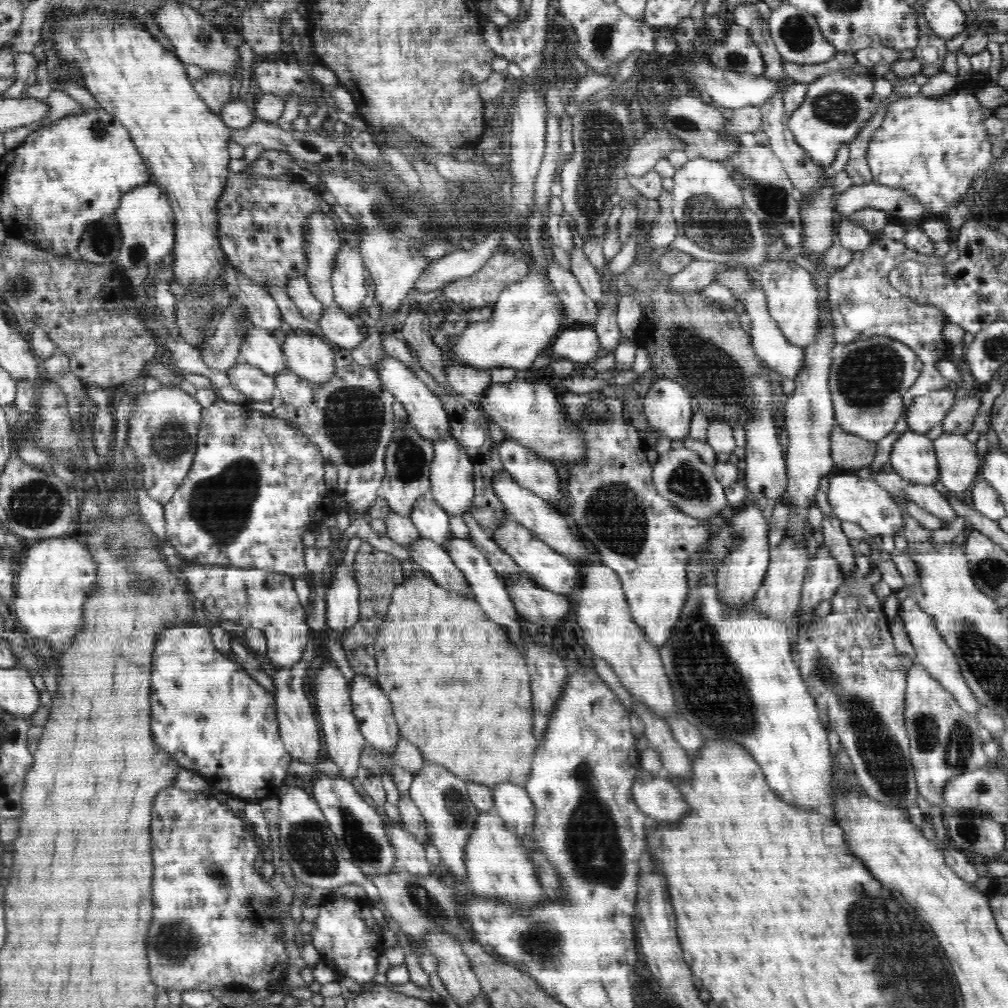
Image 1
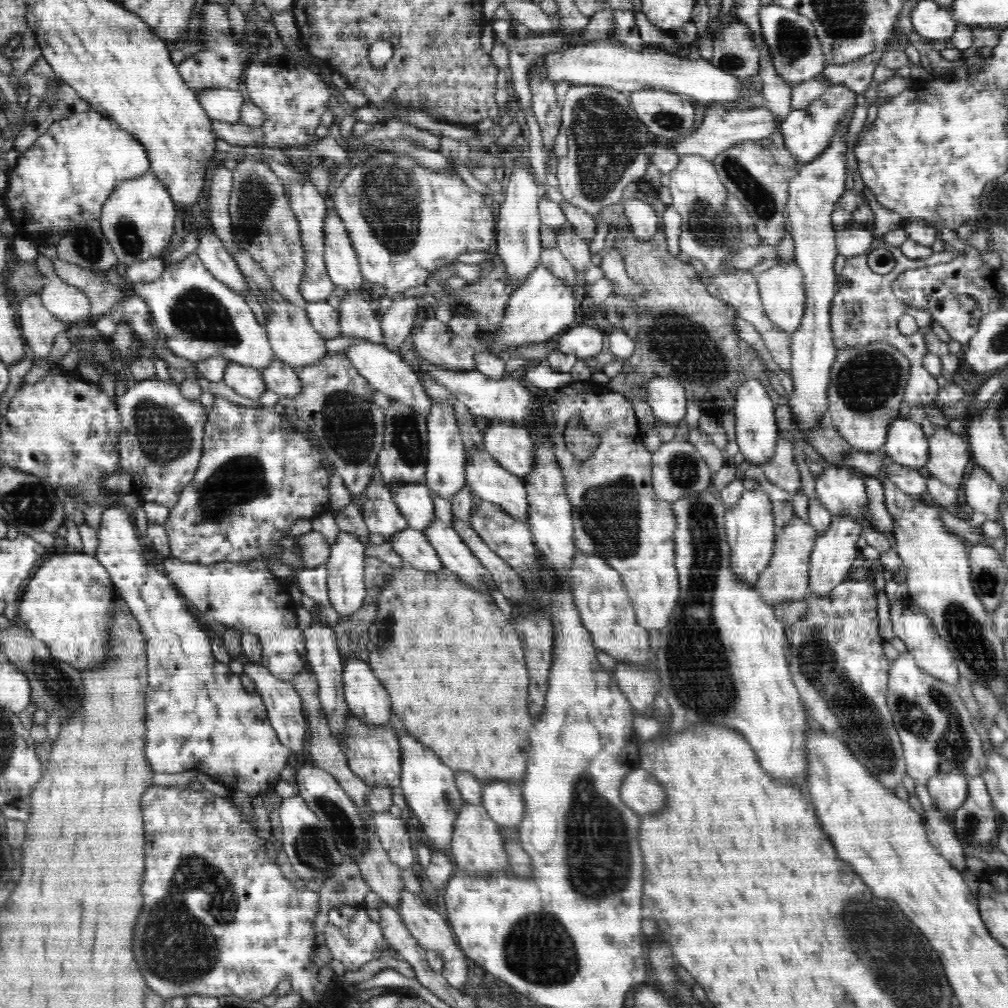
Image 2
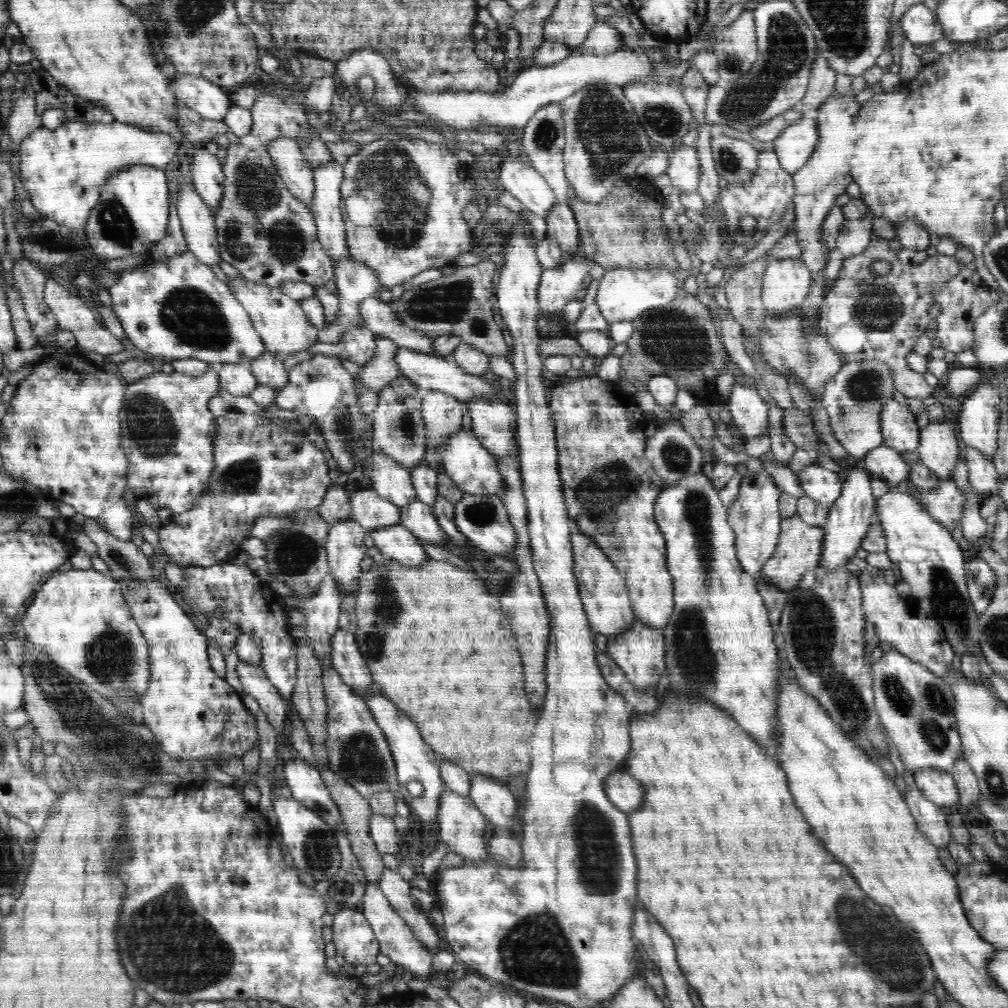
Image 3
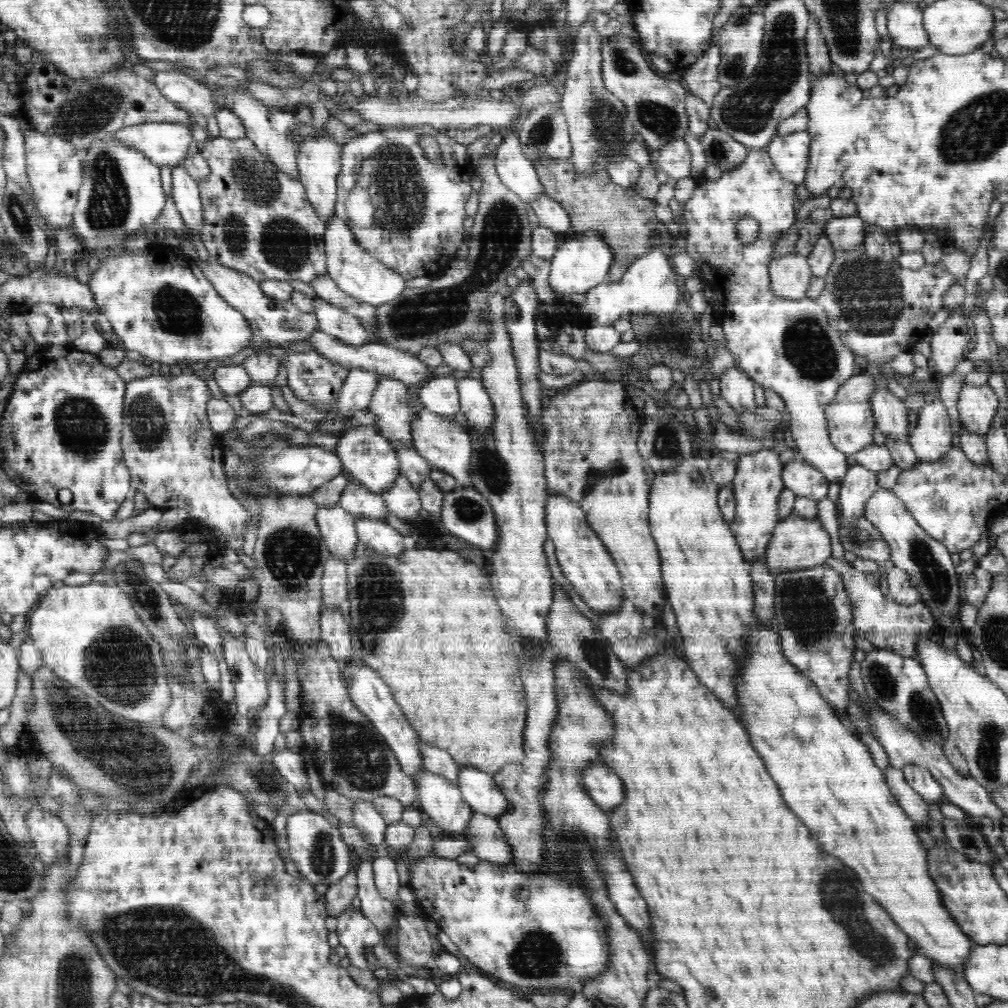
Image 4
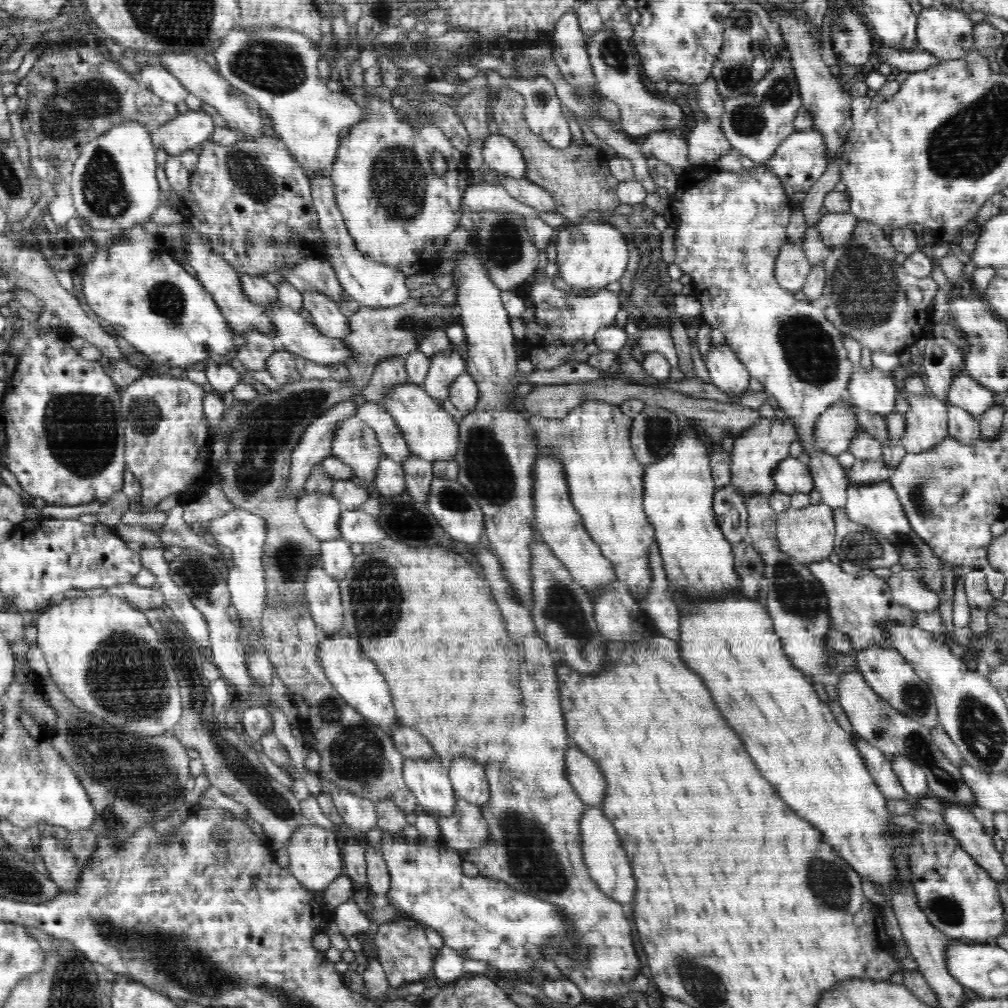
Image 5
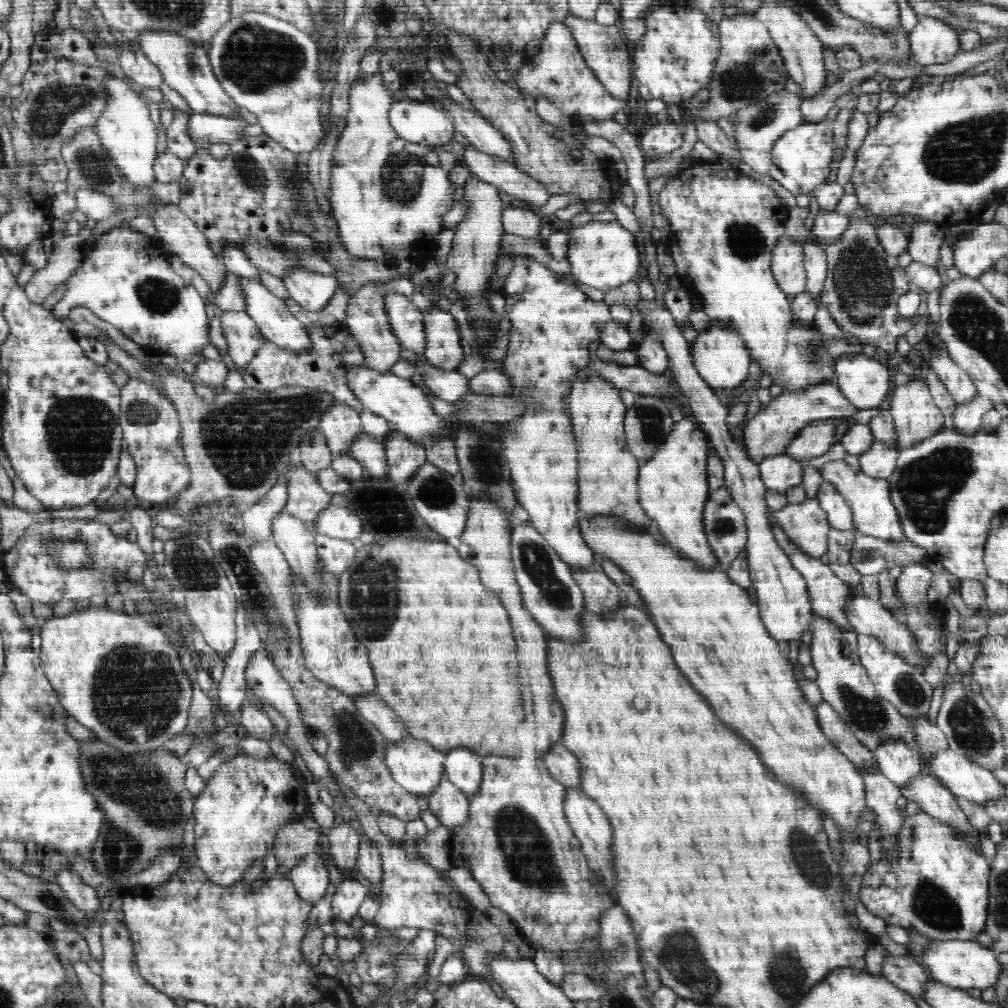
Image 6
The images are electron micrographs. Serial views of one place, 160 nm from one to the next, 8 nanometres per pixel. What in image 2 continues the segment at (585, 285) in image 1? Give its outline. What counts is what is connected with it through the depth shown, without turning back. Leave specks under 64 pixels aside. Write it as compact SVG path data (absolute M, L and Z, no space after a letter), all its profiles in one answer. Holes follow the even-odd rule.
M566 221L561 226L560 234L556 236L558 249L568 259L577 271L587 270L590 267L591 256L589 244L587 244L572 227L572 223Z

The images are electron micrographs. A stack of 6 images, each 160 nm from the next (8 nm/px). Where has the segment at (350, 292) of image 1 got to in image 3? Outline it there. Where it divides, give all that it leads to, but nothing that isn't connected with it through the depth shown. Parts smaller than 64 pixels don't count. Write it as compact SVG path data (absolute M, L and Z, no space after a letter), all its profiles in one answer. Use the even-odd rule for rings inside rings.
M329 161L322 166L311 167L315 189L312 197L312 213L317 226L317 238L322 244L328 257L332 259L332 264L340 259L346 258L349 254L348 242L346 241L346 229L341 206L342 193L340 192L341 182L344 180L343 166L338 161Z

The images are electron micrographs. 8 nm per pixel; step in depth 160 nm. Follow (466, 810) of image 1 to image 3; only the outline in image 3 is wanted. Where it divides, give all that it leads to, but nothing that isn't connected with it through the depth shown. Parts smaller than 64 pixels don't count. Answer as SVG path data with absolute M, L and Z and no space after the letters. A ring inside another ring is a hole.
M372 690L368 691L363 696L363 699L370 713L372 713L372 717L376 719L378 726L382 729L388 741L397 770L398 782L400 783L400 793L398 796L410 806L412 812L418 813L418 816L424 822L436 823L435 820L440 802L439 796L444 792L444 789L446 789L441 779L439 769L439 764L443 761L443 758L440 757L429 744L426 744L416 723L404 716L404 714L396 708L396 704L387 696ZM412 780L422 784L423 791L418 797L412 797L410 793L408 793L408 789L406 789L408 782L412 782Z

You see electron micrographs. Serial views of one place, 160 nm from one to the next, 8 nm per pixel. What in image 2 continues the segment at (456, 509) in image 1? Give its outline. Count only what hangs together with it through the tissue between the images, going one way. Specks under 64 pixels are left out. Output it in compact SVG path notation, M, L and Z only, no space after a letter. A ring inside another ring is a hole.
M450 401L431 402L431 407L427 412L427 440L428 452L424 483L432 494L450 500L462 488L466 487L464 470L466 470L466 454L468 452L462 436L459 434L456 415L454 415L454 405L450 404Z

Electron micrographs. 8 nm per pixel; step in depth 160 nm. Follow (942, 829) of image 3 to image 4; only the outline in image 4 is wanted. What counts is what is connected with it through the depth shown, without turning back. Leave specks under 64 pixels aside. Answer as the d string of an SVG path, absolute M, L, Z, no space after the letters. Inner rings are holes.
M889 765L883 770L885 781L891 793L896 797L898 804L905 813L918 824L919 828L926 829L930 818L928 803L909 784L903 775L902 769Z

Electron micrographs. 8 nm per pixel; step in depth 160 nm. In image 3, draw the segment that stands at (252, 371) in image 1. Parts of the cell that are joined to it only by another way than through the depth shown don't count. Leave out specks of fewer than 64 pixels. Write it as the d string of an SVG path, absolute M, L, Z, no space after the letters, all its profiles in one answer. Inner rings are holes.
M250 361L221 363L218 365L219 386L234 396L249 396L259 385L251 369Z

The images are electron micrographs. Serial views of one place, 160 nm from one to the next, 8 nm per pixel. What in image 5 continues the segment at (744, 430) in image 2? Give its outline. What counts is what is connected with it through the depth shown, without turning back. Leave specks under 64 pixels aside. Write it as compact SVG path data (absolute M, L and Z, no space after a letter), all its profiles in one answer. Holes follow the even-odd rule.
M712 344L703 361L711 383L722 392L737 397L749 390L750 373L727 344Z

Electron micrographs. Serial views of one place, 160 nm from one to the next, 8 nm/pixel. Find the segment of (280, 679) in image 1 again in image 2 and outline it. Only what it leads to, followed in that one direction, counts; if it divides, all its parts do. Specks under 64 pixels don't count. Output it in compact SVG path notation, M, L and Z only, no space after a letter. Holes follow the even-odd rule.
M247 663L243 666L243 674L251 678L255 684L255 692L261 696L268 721L275 730L279 741L295 754L301 754L302 748L306 746L306 736L308 736L308 725L304 715L304 709L300 695L296 692L291 682L278 680L267 668L258 663Z

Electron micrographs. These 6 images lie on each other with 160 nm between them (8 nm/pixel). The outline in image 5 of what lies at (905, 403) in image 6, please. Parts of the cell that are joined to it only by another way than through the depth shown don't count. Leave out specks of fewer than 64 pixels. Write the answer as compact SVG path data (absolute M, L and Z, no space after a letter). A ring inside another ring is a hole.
M926 393L908 394L905 399L908 402L908 409L904 414L906 430L901 444L908 454L926 452L949 436L949 403Z

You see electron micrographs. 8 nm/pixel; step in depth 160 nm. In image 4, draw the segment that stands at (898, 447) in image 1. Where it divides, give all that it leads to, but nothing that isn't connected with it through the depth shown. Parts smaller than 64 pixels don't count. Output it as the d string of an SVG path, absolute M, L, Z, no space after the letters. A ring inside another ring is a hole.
M878 388L870 395L869 403L880 438L907 440L910 436L908 433L909 410L904 405L904 400L900 400L888 388Z

